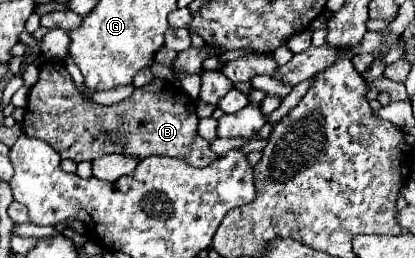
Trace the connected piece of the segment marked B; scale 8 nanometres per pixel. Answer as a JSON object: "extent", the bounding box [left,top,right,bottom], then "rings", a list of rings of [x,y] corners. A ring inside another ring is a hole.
{"extent":[23,59,221,167],"rings":[[[43,59],[39,65],[39,81],[29,91],[23,131],[27,137],[43,139],[61,157],[73,159],[75,163],[119,153],[133,159],[165,155],[183,159],[193,167],[207,167],[221,155],[215,155],[209,141],[199,137],[197,123],[199,117],[195,115],[191,97],[185,95],[185,91],[173,89],[167,81],[153,79],[145,87],[135,89],[129,99],[113,107],[103,107],[79,93],[63,59]]]}

